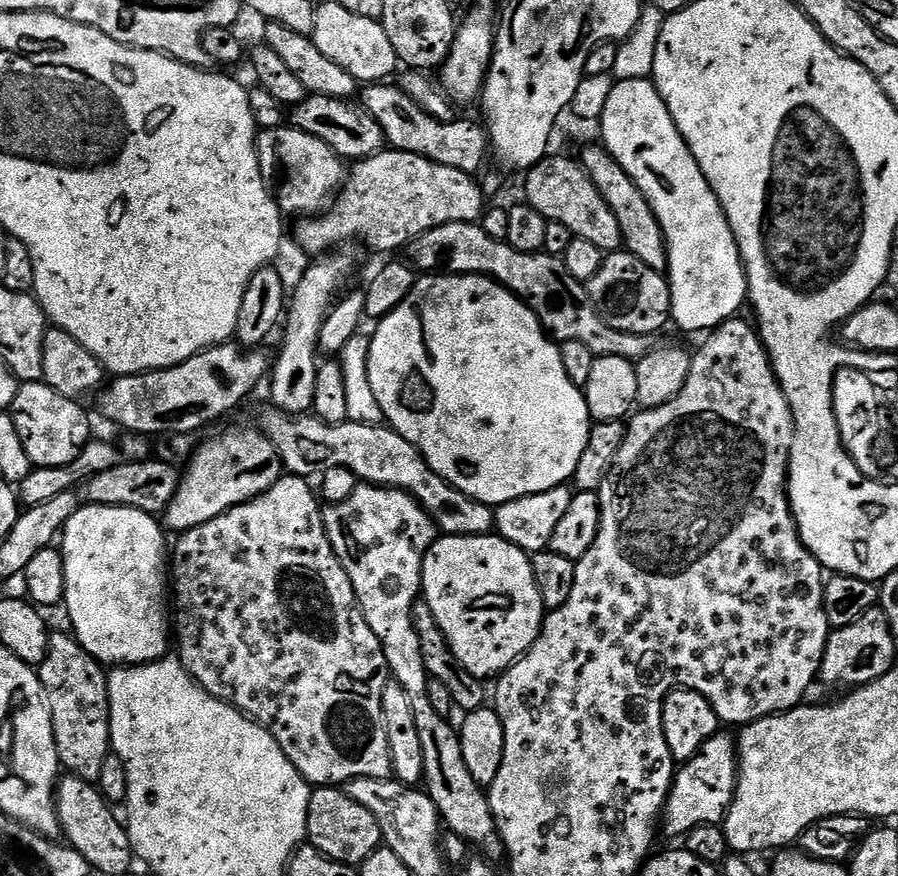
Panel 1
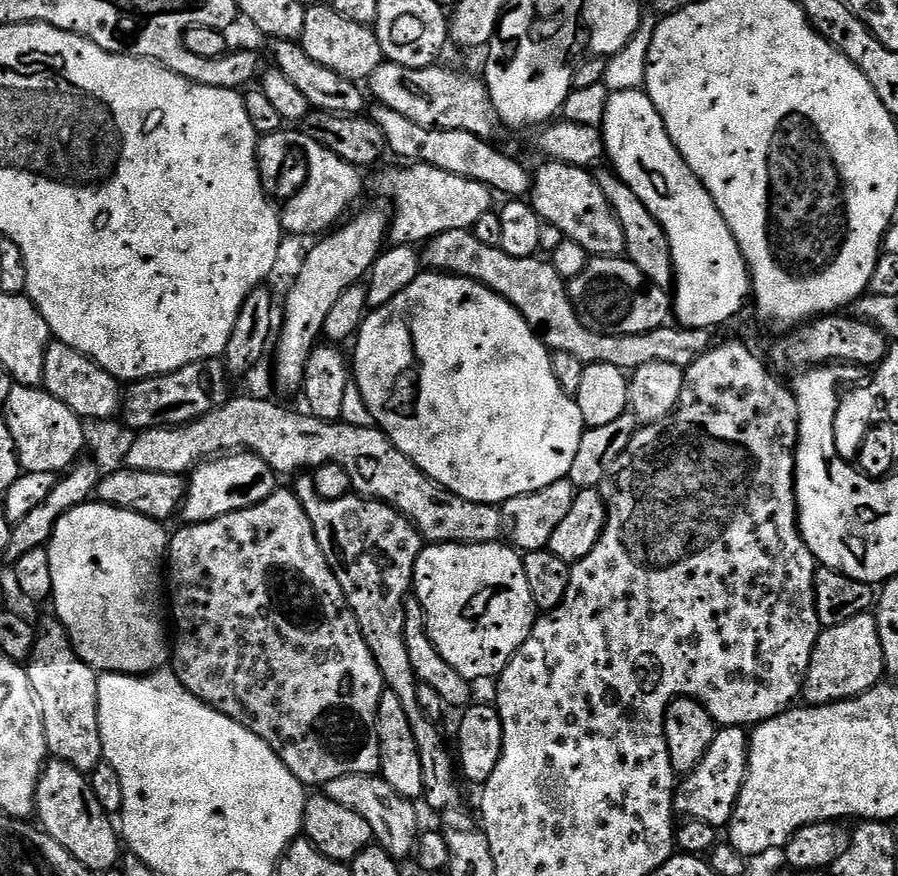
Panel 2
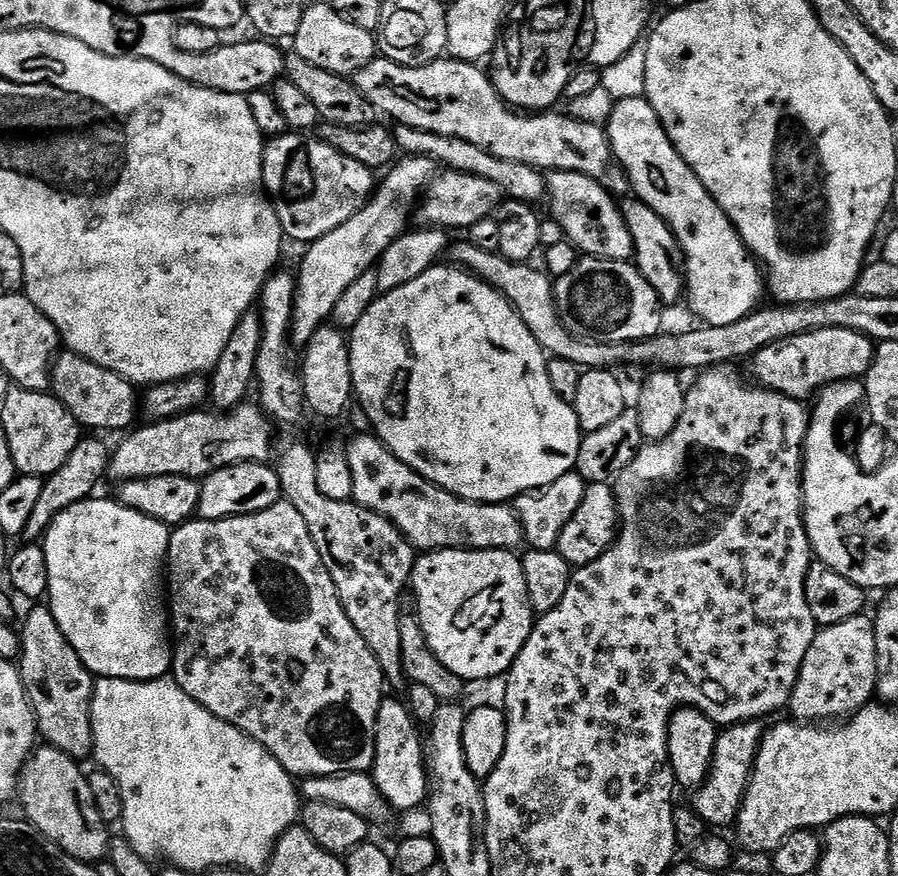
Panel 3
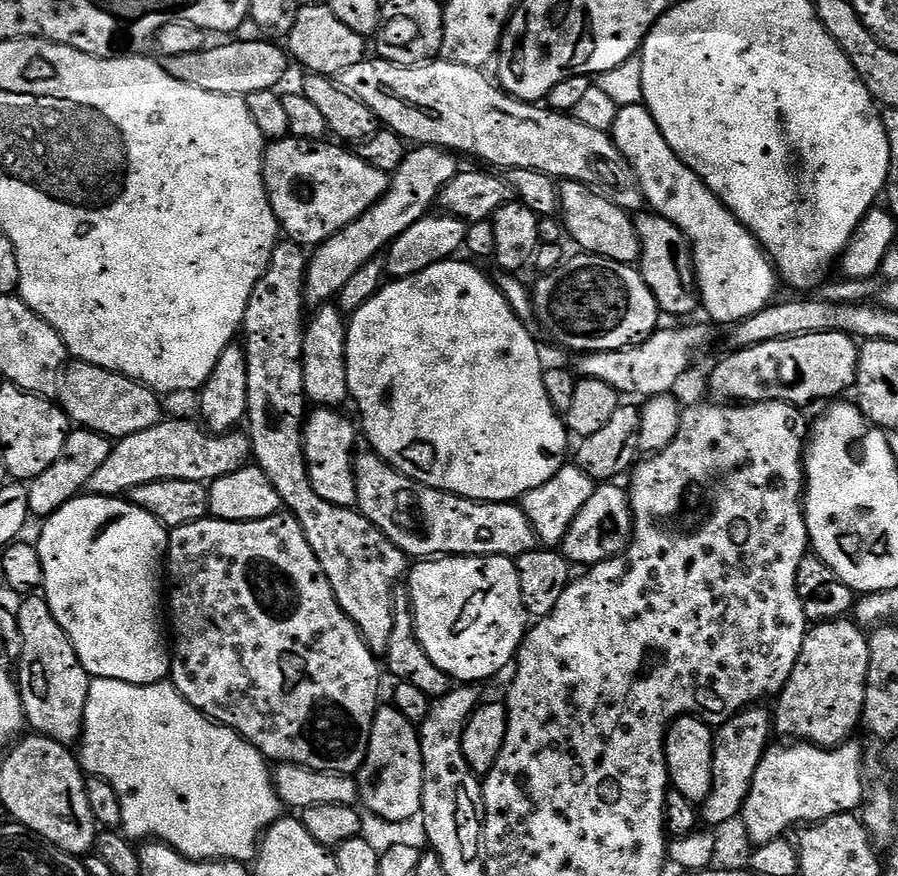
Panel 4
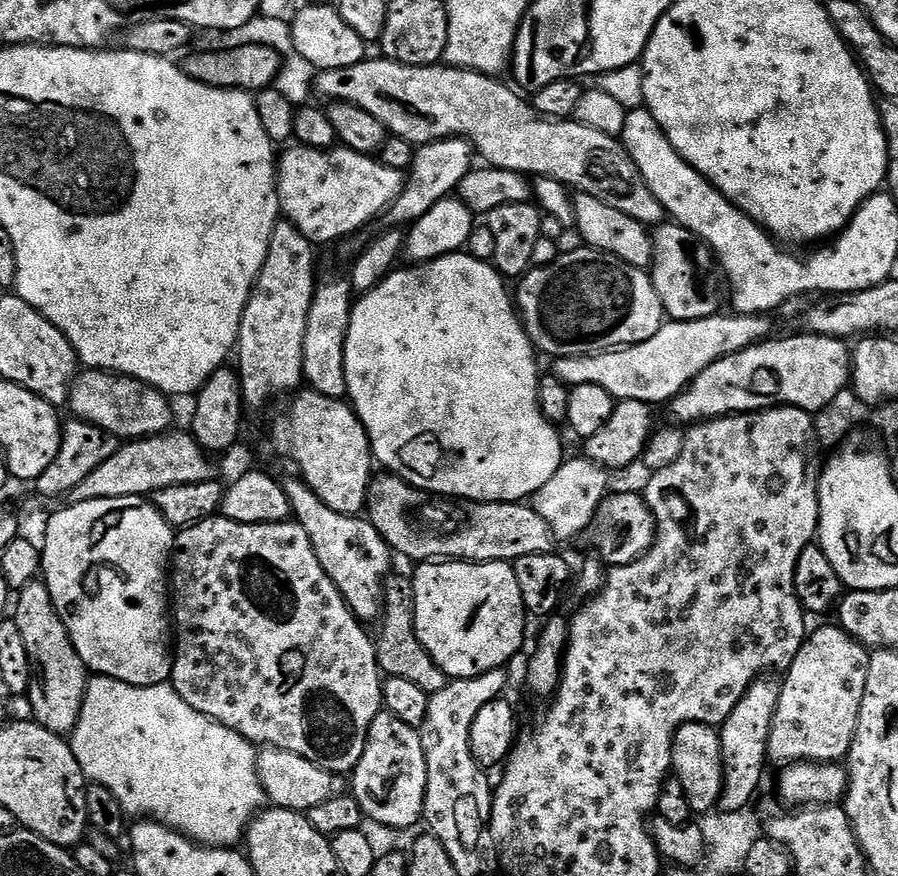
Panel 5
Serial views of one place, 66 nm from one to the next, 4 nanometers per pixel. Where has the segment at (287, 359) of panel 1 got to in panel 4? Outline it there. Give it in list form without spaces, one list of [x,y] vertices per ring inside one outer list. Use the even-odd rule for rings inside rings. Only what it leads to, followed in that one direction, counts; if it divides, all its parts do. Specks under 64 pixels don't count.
[[[416,146],[409,150],[402,166],[391,173],[384,197],[377,204],[372,204],[370,210],[366,210],[354,222],[335,232],[331,238],[315,245],[304,279],[305,301],[312,306],[323,306],[335,301],[342,286],[346,286],[346,282],[350,282],[350,278],[354,278],[362,266],[366,266],[366,262],[377,259],[401,234],[410,230],[414,222],[429,215],[444,187],[456,176],[458,165],[455,159],[457,157],[451,151],[442,148]]]

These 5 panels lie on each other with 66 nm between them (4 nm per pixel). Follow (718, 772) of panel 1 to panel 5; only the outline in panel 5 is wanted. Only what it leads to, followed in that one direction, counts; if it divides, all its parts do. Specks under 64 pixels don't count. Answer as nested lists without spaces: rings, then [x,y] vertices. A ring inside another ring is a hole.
[[[761,678],[748,687],[748,693],[730,710],[730,714],[719,725],[722,762],[724,763],[724,785],[718,805],[719,811],[738,811],[748,808],[755,798],[760,783],[764,780],[764,764],[769,763],[768,739],[778,710],[781,681]]]

